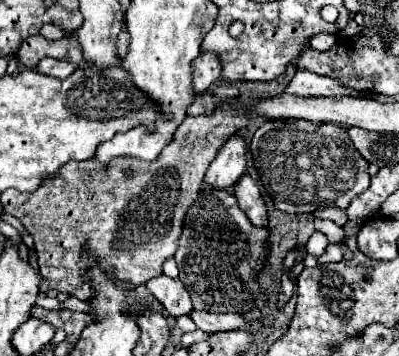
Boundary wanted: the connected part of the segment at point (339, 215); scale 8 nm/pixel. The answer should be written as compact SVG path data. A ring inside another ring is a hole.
M326 207L326 209L318 209L314 215L316 215L316 217L320 217L320 219L330 219L330 221L334 221L334 223L340 227L343 227L348 221L344 210L338 209L338 207Z

